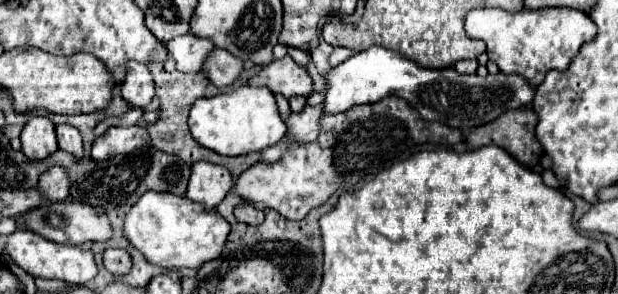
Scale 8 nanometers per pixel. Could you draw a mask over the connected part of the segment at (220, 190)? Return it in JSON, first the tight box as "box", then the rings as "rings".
{"box":[185,161,231,209],"rings":[[[197,161],[191,167],[189,187],[185,195],[191,201],[203,203],[207,209],[213,209],[223,201],[223,197],[231,189],[231,183],[231,173],[225,167],[209,161]]]}

